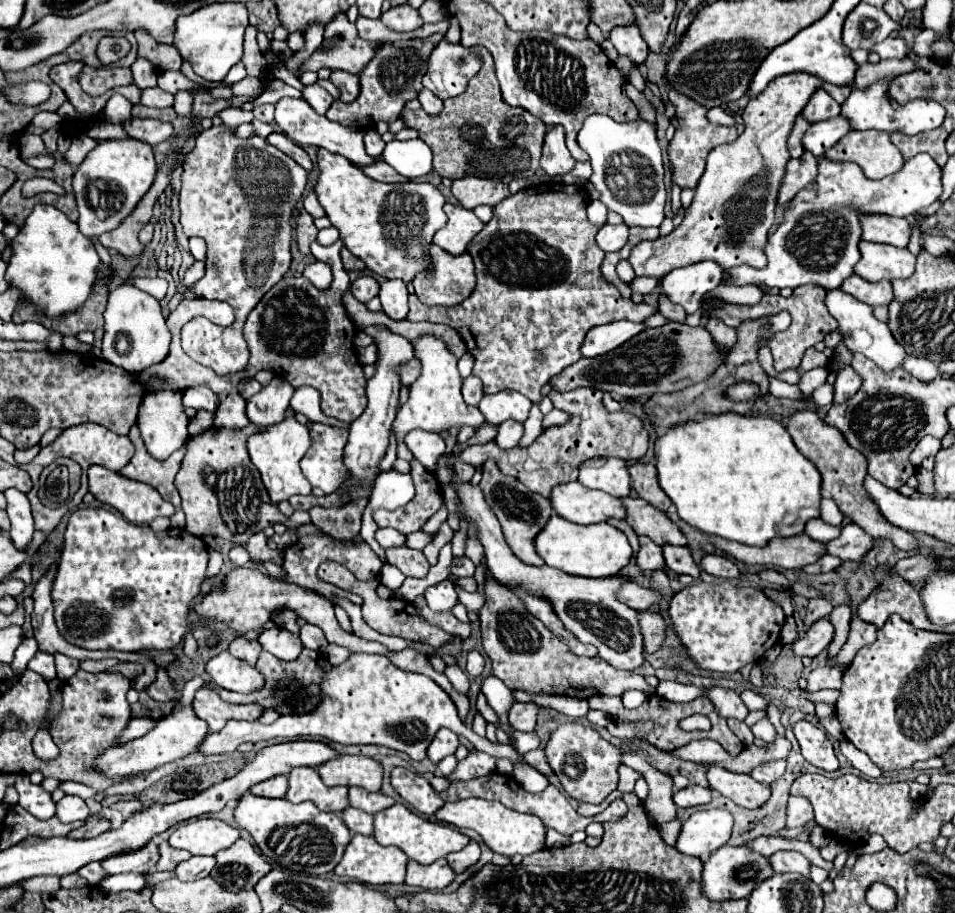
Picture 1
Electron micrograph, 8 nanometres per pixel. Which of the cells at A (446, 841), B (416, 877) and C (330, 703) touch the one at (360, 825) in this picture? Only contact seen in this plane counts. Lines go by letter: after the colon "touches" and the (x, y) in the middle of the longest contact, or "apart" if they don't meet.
A: touches (373, 825)
B: apart
C: apart

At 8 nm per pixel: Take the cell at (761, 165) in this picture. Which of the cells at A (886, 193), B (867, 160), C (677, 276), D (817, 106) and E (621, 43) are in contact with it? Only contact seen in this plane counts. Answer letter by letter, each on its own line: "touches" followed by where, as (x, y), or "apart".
A: touches (751, 264)
B: apart
C: touches (693, 264)
D: touches (809, 98)
E: apart

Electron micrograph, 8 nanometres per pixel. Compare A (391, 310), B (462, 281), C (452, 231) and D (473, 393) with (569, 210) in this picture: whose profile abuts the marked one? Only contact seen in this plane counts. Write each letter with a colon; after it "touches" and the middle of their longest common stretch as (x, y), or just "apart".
A: touches (408, 306)
B: touches (463, 300)
C: touches (474, 237)
D: touches (481, 381)

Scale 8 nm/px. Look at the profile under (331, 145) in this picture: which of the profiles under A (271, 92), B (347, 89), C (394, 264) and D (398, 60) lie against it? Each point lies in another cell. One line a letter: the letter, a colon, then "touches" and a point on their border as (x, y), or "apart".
A: touches (287, 96)
B: apart
C: touches (340, 154)
D: touches (343, 124)

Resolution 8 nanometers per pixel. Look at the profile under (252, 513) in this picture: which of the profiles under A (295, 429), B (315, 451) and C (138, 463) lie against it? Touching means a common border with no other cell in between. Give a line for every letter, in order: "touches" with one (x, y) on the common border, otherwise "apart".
A: touches (257, 469)
B: apart
C: touches (176, 475)

